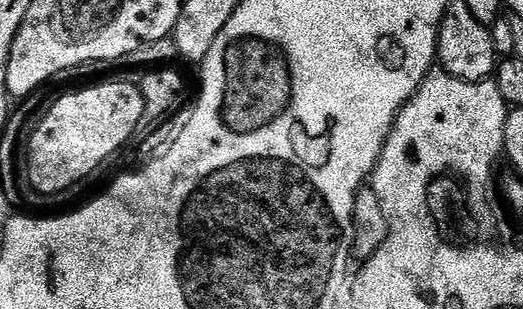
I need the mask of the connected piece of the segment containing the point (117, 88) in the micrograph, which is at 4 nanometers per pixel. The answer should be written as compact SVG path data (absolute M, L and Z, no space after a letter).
M97 83L94 87L85 87L82 91L73 91L62 99L57 99L41 117L41 123L27 139L27 158L25 170L34 192L54 197L84 181L93 175L121 146L132 140L135 129L143 117L143 97L141 88L133 83Z

